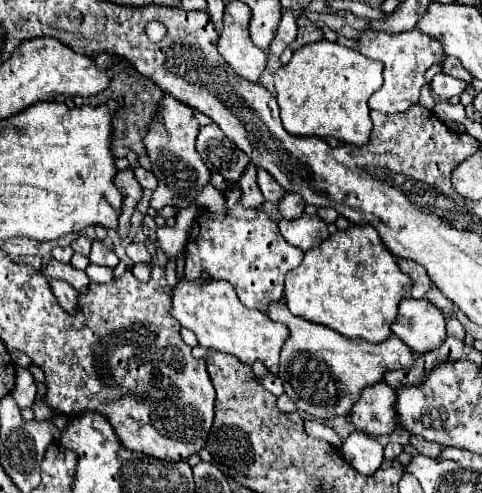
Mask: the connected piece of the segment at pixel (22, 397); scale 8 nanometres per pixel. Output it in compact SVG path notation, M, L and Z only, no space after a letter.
M16 368L16 384L12 396L20 408L32 408L36 400L36 380L28 368Z

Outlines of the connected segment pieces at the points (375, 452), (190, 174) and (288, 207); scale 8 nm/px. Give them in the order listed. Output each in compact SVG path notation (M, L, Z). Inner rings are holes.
M364 432L350 434L338 450L346 458L346 462L364 476L374 474L384 460L384 446L378 440L366 436Z
M164 92L158 102L158 116L150 120L148 132L144 134L144 146L148 158L152 162L152 172L158 178L158 188L150 198L150 206L154 210L162 210L166 204L174 208L186 208L198 196L198 192L210 182L210 170L202 164L194 142L198 136L198 122L194 118L194 110Z
M286 192L284 198L280 200L280 214L284 218L292 220L292 218L298 218L298 216L304 214L304 206L306 206L306 202L302 200L302 196L292 194L292 192Z

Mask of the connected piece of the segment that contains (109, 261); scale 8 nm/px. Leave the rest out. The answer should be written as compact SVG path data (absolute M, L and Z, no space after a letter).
M100 240L92 242L92 252L88 258L90 258L90 262L100 264L100 266L108 266L108 268L116 268L120 262L118 256L112 250L108 250Z

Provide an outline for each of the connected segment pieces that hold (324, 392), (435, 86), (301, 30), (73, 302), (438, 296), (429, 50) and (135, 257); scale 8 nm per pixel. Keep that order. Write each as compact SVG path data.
M284 300L270 304L268 318L274 322L282 322L290 328L290 338L282 348L278 374L278 378L284 380L284 392L296 402L298 410L310 414L316 420L348 416L366 386L382 382L386 372L398 368L412 368L416 360L414 352L410 352L410 348L402 344L402 340L398 340L396 336L390 336L380 344L350 340L338 336L338 332L330 328L310 324L308 320L298 320L286 308Z
M444 72L436 74L434 80L432 80L432 92L440 98L440 100L450 100L452 96L460 96L464 90L466 90L466 82L464 80L458 80L458 78L452 78Z
M298 16L296 22L298 22L298 36L296 36L296 40L290 44L292 50L298 50L300 46L306 46L306 44L310 44L310 42L318 42L318 40L324 38L324 32L322 32L318 26L314 26L308 18Z
M52 280L52 292L64 312L74 316L74 312L78 310L78 292L64 280Z
M430 288L430 292L426 294L426 298L428 298L430 302L434 302L434 306L438 306L444 314L448 314L448 312L454 308L454 304L452 304L438 288Z
M364 30L360 36L360 52L370 58L370 60L380 60L384 64L384 84L378 92L374 92L368 100L372 110L380 110L386 114L396 114L396 112L406 112L410 106L418 104L420 88L426 84L424 72L432 66L444 60L442 44L436 40L428 38L426 34L414 30L408 32L398 32L398 34L386 34L386 32L374 32L374 30Z
M132 242L132 244L126 248L126 254L128 254L128 258L130 258L134 264L150 264L150 252L146 250L146 244L136 244L136 242Z

